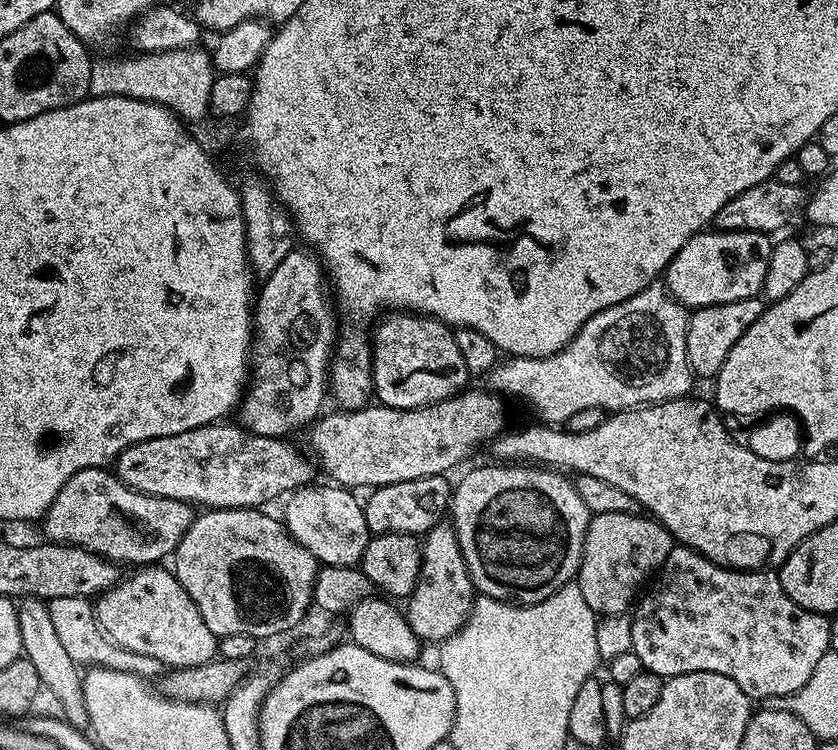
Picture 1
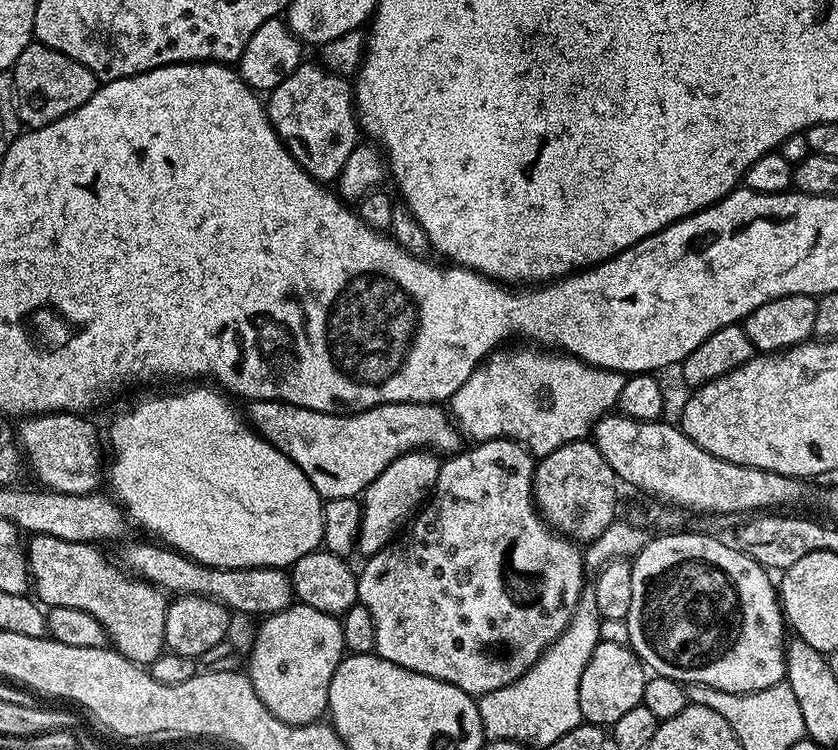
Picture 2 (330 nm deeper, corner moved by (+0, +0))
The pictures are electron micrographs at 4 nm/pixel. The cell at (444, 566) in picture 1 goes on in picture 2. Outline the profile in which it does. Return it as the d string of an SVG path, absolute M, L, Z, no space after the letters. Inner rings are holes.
M481 440L468 447L449 455L441 463L430 499L419 509L415 519L381 552L376 552L363 561L364 569L359 569L358 572L356 595L359 603L364 604L366 610L370 610L370 616L374 618L375 655L386 658L386 662L394 662L406 670L414 670L418 674L426 674L442 682L450 682L458 686L458 690L473 698L479 698L522 678L522 674L526 674L526 670L534 666L536 659L564 633L578 606L580 596L586 590L586 569L581 545L557 532L541 516L536 506L536 497L532 494L532 479L536 473L537 461L527 447L516 440Z

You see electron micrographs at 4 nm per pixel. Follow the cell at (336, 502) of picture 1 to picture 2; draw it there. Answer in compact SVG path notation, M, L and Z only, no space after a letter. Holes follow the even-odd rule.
M184 386L181 392L168 392L165 396L148 396L145 400L137 402L133 408L125 410L121 416L112 420L112 425L106 432L106 444L112 447L112 465L106 468L106 484L109 484L111 495L117 504L124 510L125 517L133 525L145 528L149 537L155 538L159 543L176 549L183 556L189 556L208 568L283 568L296 564L298 558L317 551L324 539L324 500L310 486L310 478L286 458L270 442L261 436L246 423L245 417L231 404L233 401L219 387Z

